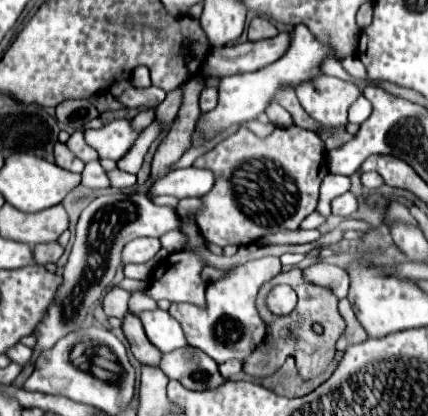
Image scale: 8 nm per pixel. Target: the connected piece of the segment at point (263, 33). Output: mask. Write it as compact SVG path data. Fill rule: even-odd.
M253 17L249 23L249 41L259 41L259 39L269 39L275 37L279 31L275 25L263 17Z

